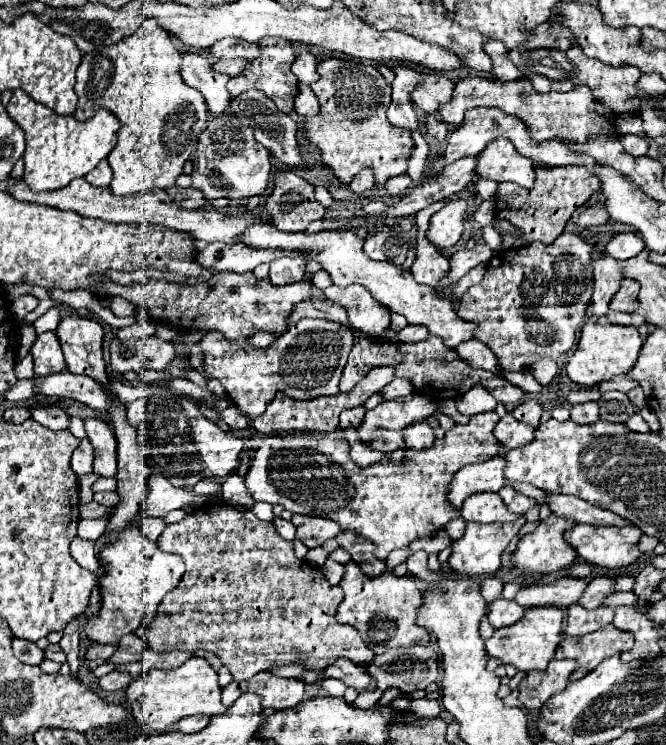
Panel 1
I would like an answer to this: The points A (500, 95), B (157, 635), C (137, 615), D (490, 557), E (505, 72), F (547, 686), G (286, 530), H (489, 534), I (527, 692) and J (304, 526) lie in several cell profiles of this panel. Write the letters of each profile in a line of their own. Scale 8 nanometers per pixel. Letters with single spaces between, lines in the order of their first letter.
A
B
C
D H
E
F I
G
J

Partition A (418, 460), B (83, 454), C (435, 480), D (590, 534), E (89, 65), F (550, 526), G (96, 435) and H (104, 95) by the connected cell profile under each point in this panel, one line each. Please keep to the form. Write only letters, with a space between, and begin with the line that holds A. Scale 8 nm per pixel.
A C
B
D
E H
F
G

